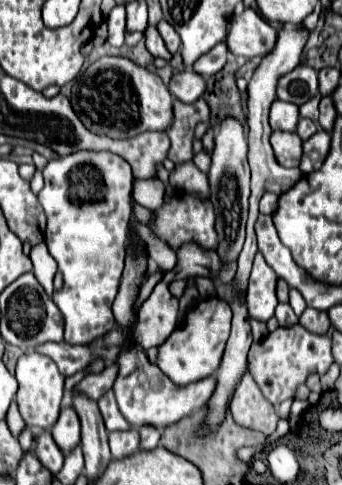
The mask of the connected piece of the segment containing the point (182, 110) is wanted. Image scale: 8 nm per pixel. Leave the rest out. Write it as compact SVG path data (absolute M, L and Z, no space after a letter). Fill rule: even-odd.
M205 98L195 100L193 104L183 104L179 100L173 102L173 114L175 114L175 122L169 128L169 140L171 140L171 148L163 165L171 171L175 164L179 162L187 162L193 158L193 130L197 126L197 122L209 122L211 110L209 104L205 102ZM171 161L175 162L175 164Z

